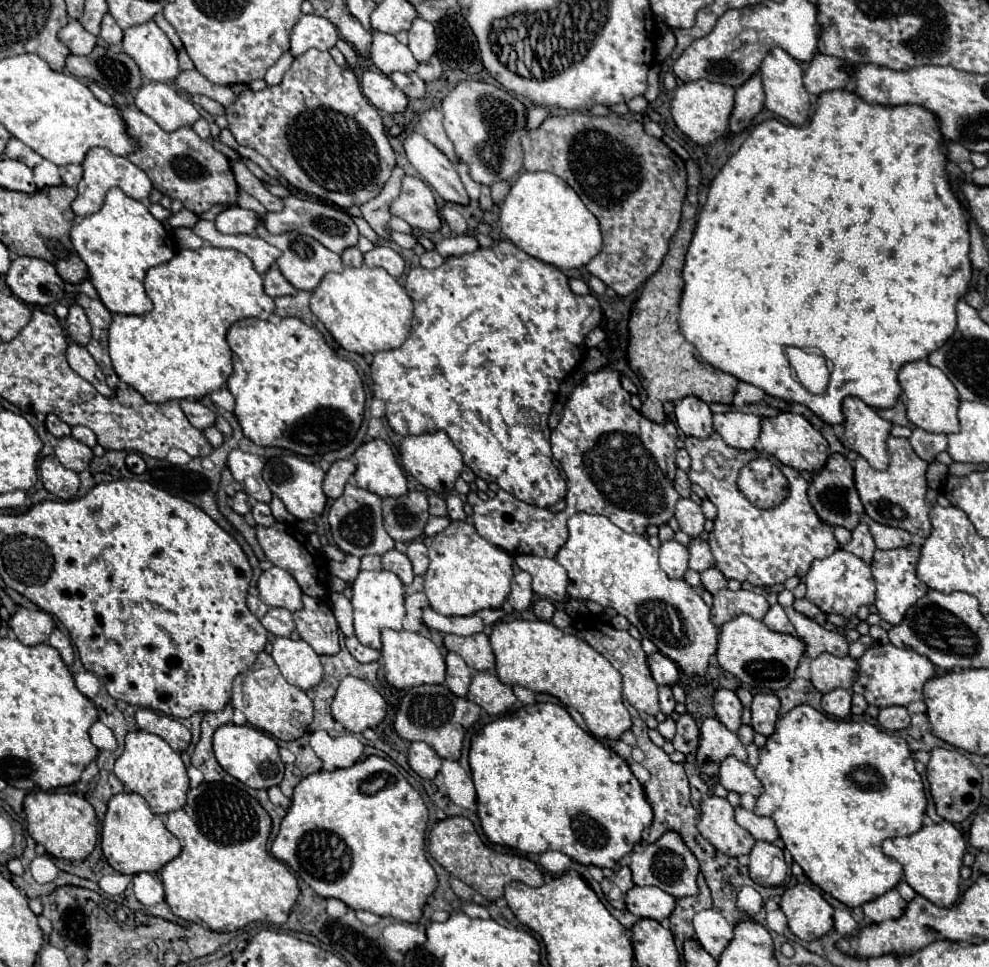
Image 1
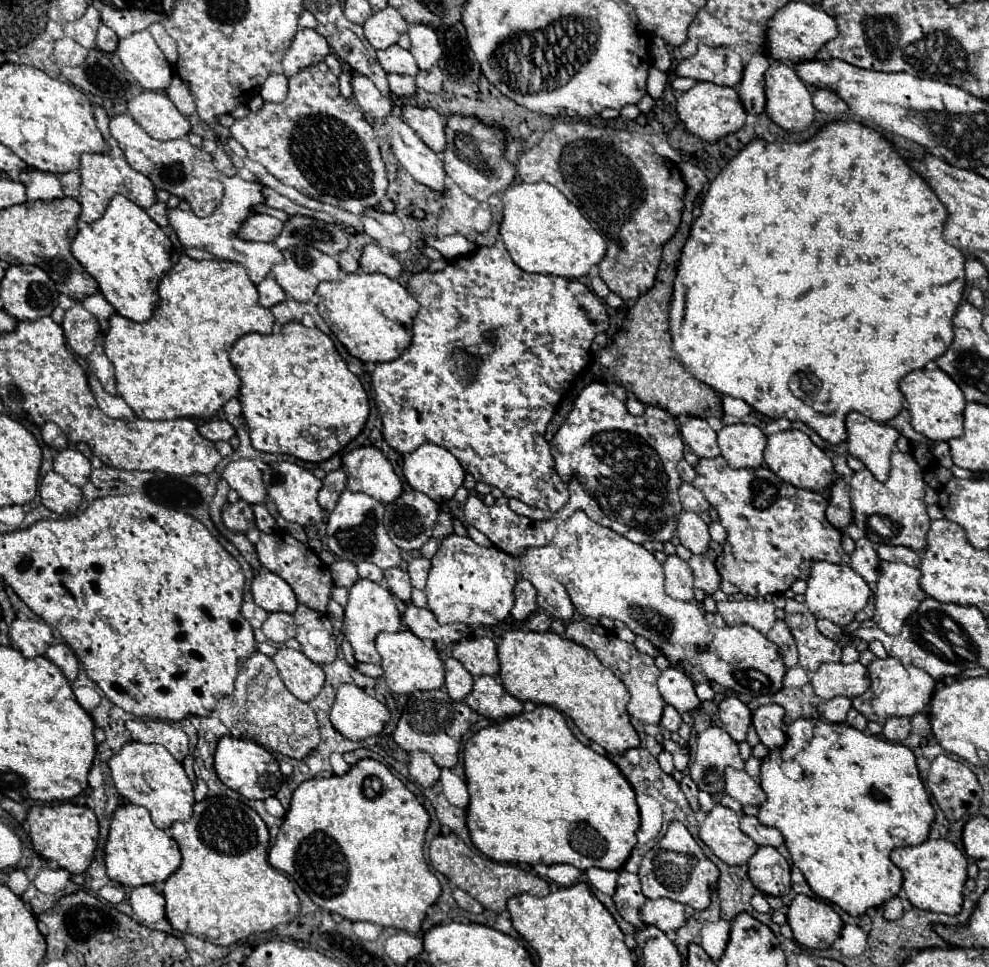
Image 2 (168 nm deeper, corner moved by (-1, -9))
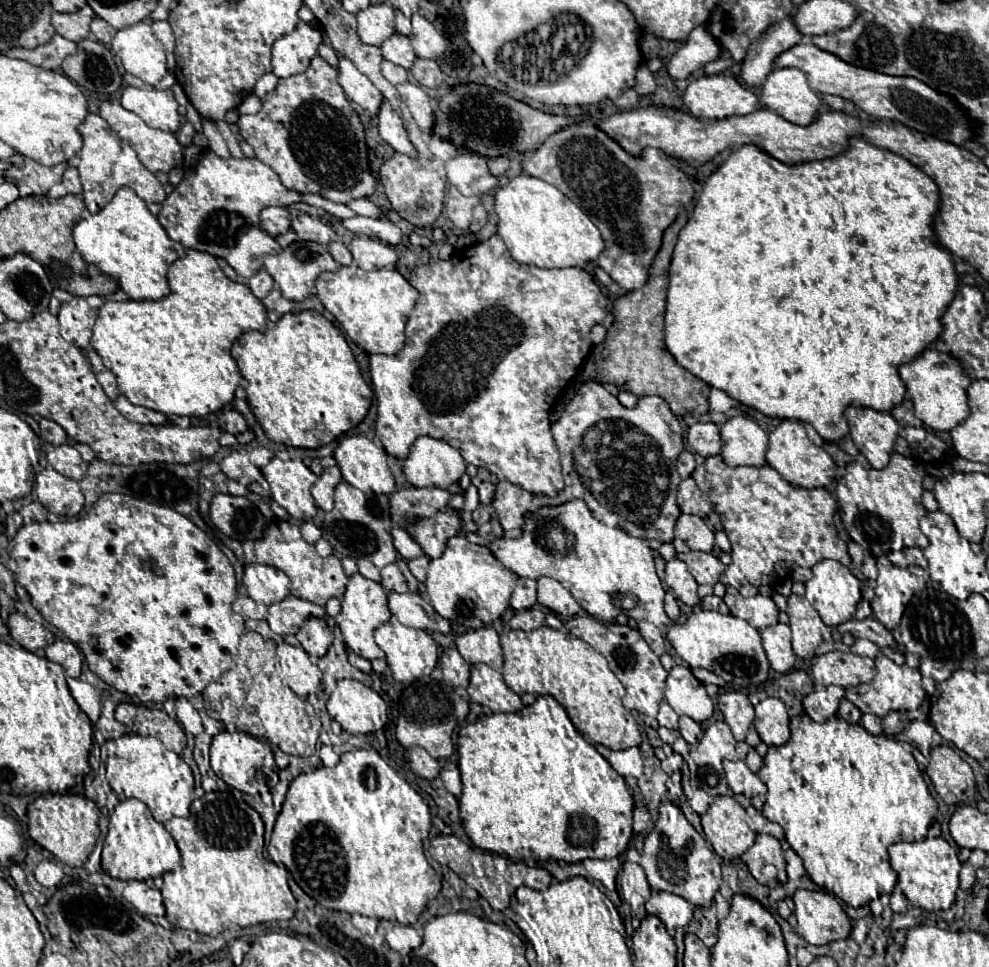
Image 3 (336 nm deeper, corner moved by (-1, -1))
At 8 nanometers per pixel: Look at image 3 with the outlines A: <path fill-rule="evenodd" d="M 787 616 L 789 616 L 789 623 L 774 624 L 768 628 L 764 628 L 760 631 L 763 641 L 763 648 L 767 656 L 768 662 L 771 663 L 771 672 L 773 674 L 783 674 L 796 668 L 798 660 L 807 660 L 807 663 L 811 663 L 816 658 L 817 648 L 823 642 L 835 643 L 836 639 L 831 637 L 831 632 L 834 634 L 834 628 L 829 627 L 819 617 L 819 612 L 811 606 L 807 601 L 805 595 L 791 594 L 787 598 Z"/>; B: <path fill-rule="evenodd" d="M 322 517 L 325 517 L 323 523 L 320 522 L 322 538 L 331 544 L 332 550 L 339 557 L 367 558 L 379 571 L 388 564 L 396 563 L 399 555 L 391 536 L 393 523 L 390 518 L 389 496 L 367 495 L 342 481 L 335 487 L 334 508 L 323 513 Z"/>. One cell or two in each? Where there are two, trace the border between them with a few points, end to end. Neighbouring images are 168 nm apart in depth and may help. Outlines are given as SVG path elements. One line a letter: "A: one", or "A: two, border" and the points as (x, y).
A: two, border (788, 624), (791, 632), (791, 647), (797, 660)
B: one

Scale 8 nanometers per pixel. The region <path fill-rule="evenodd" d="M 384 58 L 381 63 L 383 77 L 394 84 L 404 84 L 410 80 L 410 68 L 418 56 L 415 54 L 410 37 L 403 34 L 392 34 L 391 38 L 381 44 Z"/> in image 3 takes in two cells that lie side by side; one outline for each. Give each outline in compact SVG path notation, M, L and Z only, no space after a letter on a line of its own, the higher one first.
M392 34L391 38L381 44L381 52L384 60L388 60L397 66L410 71L418 56L415 54L410 37L403 34Z
M383 60L383 63L381 63L381 70L383 77L391 82L391 84L394 84L395 87L398 86L398 84L404 84L404 82L409 81L411 78L410 71L388 60Z

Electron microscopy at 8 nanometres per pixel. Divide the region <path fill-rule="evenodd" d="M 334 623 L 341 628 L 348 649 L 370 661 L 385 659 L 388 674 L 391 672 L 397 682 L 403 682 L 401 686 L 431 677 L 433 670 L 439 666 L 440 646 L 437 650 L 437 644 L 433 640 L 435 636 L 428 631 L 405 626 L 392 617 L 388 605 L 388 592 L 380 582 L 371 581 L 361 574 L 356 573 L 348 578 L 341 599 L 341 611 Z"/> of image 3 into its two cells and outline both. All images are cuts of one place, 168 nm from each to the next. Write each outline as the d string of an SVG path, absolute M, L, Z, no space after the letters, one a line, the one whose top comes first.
M358 573L348 578L347 587L341 599L341 611L334 621L341 628L342 637L348 649L370 661L385 659L385 653L375 643L374 632L391 617L388 592L383 589L380 582L371 581Z
M391 617L374 632L375 643L385 653L388 674L391 672L397 682L403 682L401 686L410 685L418 679L431 677L433 670L439 666L440 646L437 650L437 644L433 638L435 636L428 631L405 626L395 617Z

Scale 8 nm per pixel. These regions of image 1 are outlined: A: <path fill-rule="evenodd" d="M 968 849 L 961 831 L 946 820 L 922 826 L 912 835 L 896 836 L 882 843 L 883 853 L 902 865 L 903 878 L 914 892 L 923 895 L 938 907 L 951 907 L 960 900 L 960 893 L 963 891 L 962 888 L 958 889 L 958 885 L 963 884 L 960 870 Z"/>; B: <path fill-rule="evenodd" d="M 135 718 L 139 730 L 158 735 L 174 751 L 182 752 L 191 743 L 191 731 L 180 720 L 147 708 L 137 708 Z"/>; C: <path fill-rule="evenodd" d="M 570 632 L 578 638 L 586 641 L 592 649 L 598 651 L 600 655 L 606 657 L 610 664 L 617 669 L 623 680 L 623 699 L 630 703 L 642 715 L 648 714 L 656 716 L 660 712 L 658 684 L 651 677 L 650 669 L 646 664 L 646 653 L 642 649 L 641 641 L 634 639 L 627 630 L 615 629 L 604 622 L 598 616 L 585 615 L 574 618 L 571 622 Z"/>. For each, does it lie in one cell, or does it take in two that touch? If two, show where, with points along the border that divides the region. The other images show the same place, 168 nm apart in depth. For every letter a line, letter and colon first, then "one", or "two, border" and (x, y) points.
A: one
B: one
C: one

